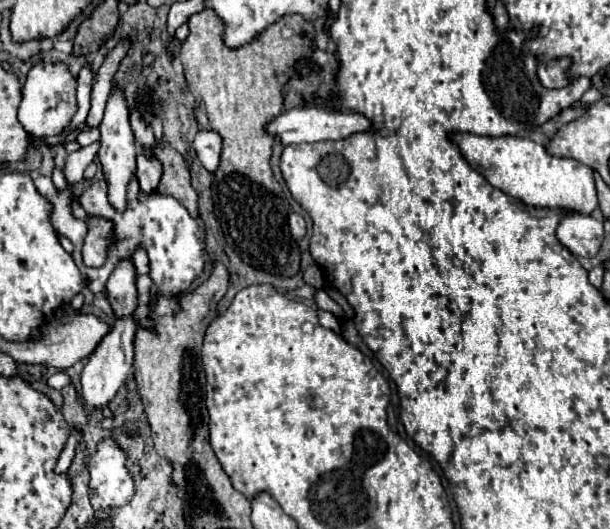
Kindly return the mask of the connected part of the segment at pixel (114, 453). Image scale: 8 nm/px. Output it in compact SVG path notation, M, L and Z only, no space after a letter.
M113 439L101 441L89 461L91 505L95 509L119 507L133 495L133 479L125 467L125 453Z

